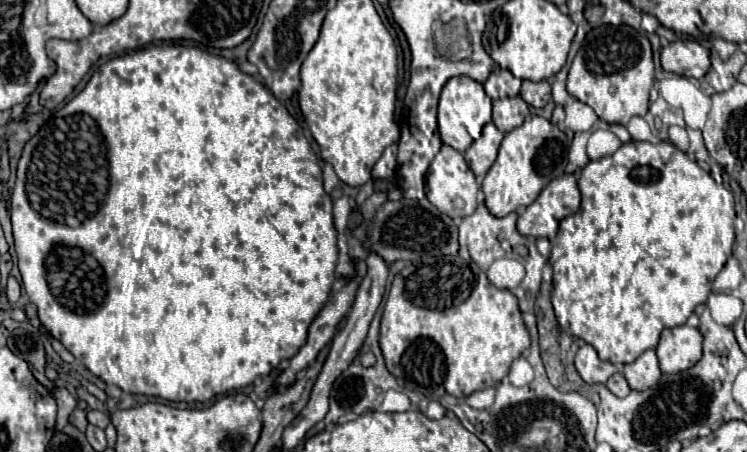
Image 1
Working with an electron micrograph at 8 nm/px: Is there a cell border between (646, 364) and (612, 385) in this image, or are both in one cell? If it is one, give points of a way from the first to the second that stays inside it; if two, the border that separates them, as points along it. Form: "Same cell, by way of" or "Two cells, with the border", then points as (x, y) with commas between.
Two cells, with the border (620, 368), (623, 372), (623, 375), (625, 376), (625, 379), (627, 380), (627, 383), (629, 384), (629, 387), (632, 390)

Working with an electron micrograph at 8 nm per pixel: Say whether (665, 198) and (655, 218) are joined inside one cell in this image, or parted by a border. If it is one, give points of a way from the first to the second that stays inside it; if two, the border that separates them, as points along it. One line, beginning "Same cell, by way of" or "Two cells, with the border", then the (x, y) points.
Same cell, by way of (661, 209)

